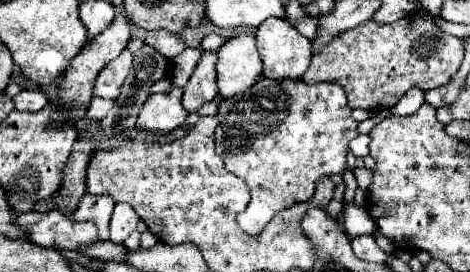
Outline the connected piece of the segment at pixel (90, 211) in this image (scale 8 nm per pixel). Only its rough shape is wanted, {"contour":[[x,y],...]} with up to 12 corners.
{"contour":[[86,193],[72,221],[92,221],[108,241],[114,201]]}

